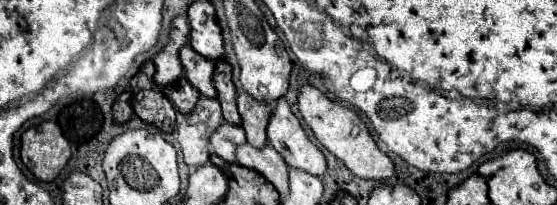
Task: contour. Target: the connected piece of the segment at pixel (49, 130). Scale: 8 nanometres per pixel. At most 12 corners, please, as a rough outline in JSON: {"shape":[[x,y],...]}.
{"shape":[[56,122],[22,134],[20,158],[52,182],[70,158]]}

